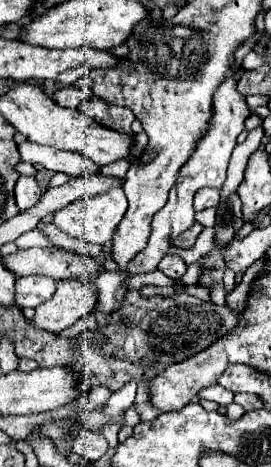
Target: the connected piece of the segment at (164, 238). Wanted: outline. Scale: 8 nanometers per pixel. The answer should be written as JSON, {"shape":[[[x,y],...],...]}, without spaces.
{"shape":[[[228,74],[226,80],[216,90],[216,96],[214,96],[212,126],[204,134],[204,138],[198,142],[196,152],[188,158],[184,168],[180,168],[180,176],[176,180],[176,186],[170,190],[170,198],[168,198],[166,206],[152,220],[152,234],[150,234],[148,246],[140,254],[136,254],[136,258],[132,258],[132,262],[128,264],[130,274],[146,274],[146,272],[158,270],[160,260],[172,248],[172,240],[178,238],[180,234],[184,234],[184,230],[188,230],[194,224],[194,214],[196,214],[194,204],[192,204],[194,194],[200,188],[222,188],[222,184],[226,182],[226,170],[228,170],[230,154],[232,154],[232,150],[236,146],[236,138],[244,130],[244,120],[250,114],[252,112],[248,110],[248,106],[244,102],[244,96],[238,94],[238,90],[236,90],[234,76]]]}

